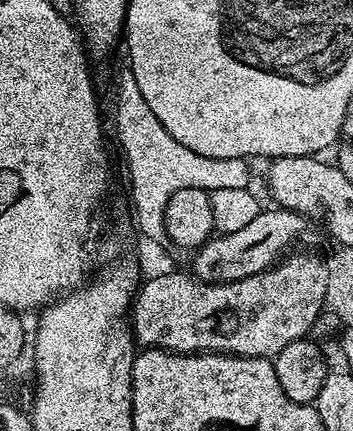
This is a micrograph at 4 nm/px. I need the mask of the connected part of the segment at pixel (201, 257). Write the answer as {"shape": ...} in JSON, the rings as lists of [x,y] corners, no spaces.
{"shape":[[[279,208],[261,209],[258,216],[254,216],[254,220],[250,220],[250,224],[246,224],[246,228],[240,229],[238,232],[230,232],[229,234],[216,234],[208,239],[203,246],[199,247],[191,255],[192,270],[197,282],[207,282],[215,284],[218,282],[233,282],[234,280],[242,280],[254,276],[263,270],[269,270],[271,266],[276,265],[289,253],[292,241],[303,232],[306,226],[306,219],[301,214],[295,214],[293,210],[281,210]]]}

